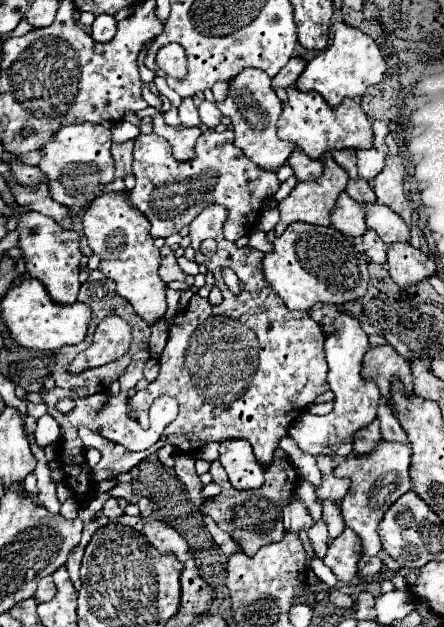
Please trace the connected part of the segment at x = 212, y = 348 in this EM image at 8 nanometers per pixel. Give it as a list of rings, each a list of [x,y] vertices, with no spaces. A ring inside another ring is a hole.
[[[224,237],[218,239],[218,251],[209,258],[203,256],[198,247],[196,260],[214,273],[216,287],[222,291],[222,303],[212,305],[208,299],[194,295],[186,311],[180,311],[174,317],[170,325],[168,343],[158,359],[160,361],[158,377],[144,391],[138,391],[134,397],[128,399],[128,407],[134,409],[140,427],[146,430],[150,426],[150,406],[154,397],[170,395],[178,401],[180,413],[164,429],[162,435],[164,441],[178,445],[182,439],[202,441],[202,443],[222,441],[222,439],[246,439],[250,441],[256,459],[262,465],[268,465],[272,461],[274,449],[278,447],[276,441],[286,435],[292,421],[300,415],[298,411],[304,411],[318,395],[328,391],[324,353],[320,349],[320,345],[324,343],[324,331],[308,315],[308,311],[292,311],[284,305],[284,301],[280,301],[280,297],[276,297],[276,293],[272,293],[270,285],[264,281],[260,273],[262,257],[264,253],[250,247],[238,249]],[[226,267],[240,277],[240,283],[244,287],[242,293],[234,295],[226,287],[222,279],[222,271]]]

